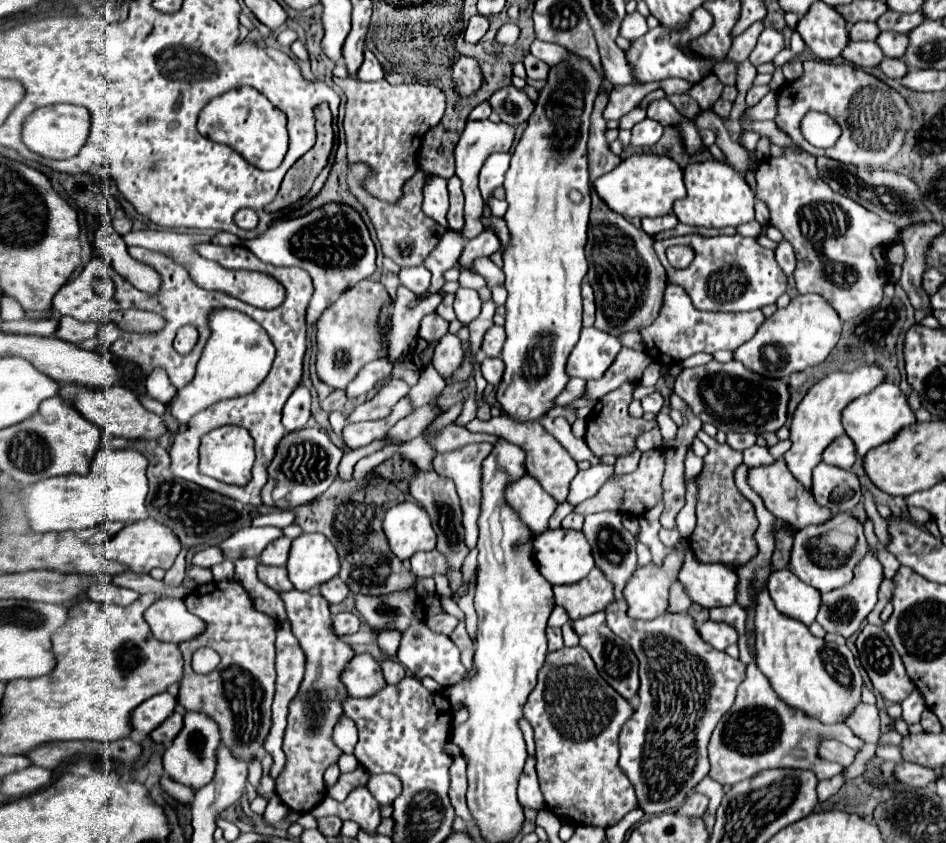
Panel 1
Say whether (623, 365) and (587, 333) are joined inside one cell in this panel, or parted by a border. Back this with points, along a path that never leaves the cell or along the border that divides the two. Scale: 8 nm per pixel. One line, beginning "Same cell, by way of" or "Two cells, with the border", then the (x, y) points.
Two cells, with the border (587, 381), (602, 378), (602, 376), (608, 371), (608, 368), (611, 368), (612, 362), (614, 362), (616, 356), (619, 355), (620, 350), (623, 347)

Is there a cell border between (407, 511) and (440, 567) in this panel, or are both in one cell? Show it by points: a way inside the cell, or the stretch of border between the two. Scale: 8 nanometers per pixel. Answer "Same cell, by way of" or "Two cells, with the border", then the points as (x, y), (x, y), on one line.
Two cells, with the border (411, 559), (412, 556), (416, 555), (416, 552), (430, 551), (435, 549)

